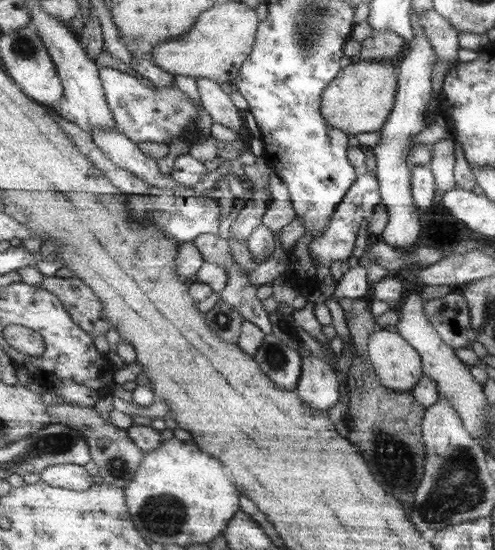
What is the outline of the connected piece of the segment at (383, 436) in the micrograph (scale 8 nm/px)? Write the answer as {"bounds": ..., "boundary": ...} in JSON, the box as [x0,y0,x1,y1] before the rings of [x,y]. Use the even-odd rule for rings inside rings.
{"bounds":[337,297,426,511],"boundary":[[[339,297],[337,303],[342,308],[346,327],[359,351],[347,373],[350,399],[352,399],[346,417],[349,427],[347,438],[363,452],[371,464],[371,470],[376,471],[376,479],[380,479],[379,482],[388,487],[387,492],[405,503],[407,510],[410,511],[415,505],[416,490],[425,476],[423,417],[426,407],[415,400],[412,391],[398,392],[385,386],[373,369],[369,360],[369,339],[379,328],[376,326],[370,304],[361,298],[348,297]]]}

